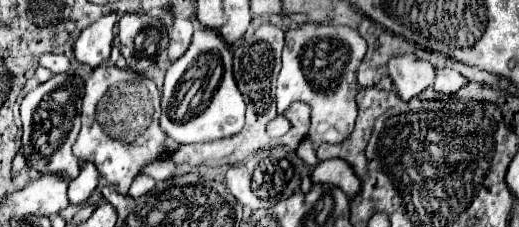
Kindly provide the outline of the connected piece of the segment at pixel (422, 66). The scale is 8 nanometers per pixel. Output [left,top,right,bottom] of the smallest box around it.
[386,54,434,102]

